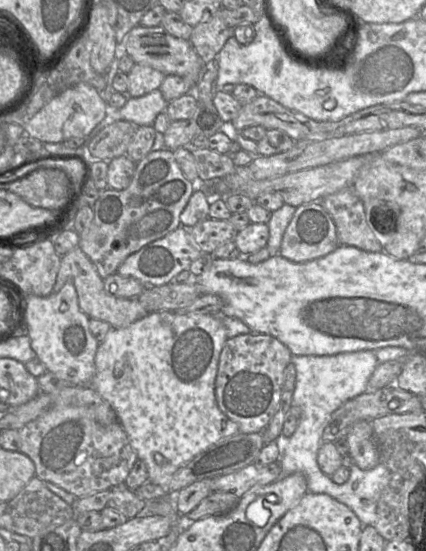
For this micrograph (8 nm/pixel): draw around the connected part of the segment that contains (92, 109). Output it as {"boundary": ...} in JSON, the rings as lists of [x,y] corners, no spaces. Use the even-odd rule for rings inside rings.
{"boundary":[[[79,82],[48,101],[23,126],[25,133],[42,143],[61,143],[70,138],[84,138],[105,117],[106,102],[90,84]]]}

